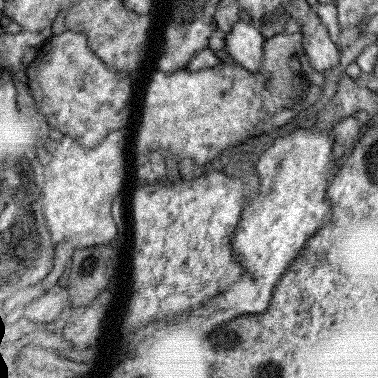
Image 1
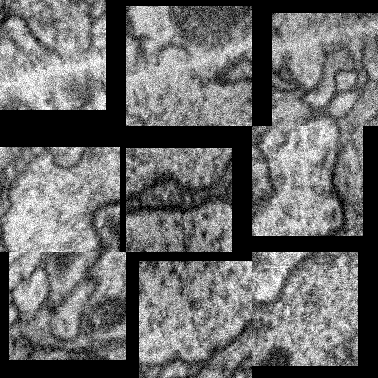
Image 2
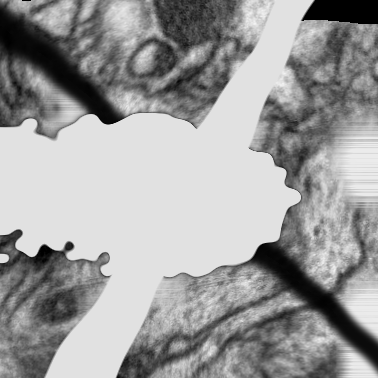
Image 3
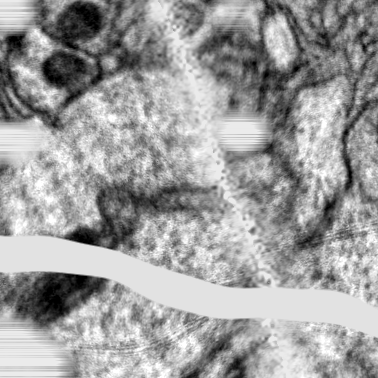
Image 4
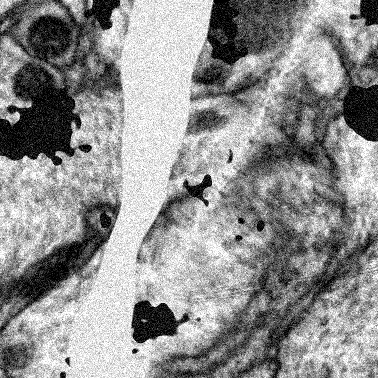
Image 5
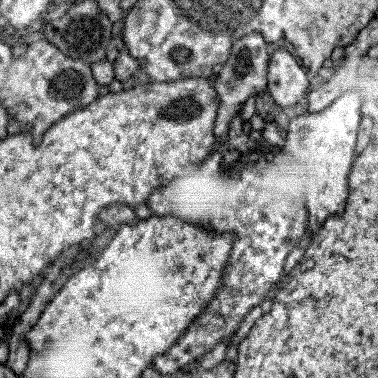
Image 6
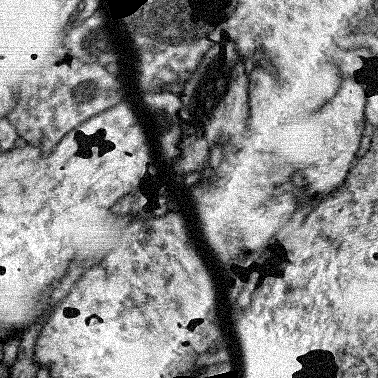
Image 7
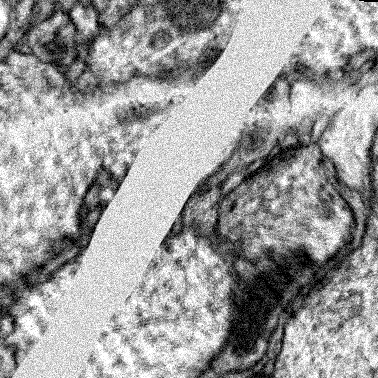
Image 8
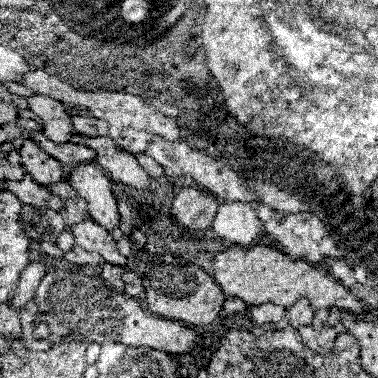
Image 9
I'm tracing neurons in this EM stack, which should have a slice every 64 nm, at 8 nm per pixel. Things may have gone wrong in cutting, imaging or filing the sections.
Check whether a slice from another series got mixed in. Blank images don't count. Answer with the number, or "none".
9

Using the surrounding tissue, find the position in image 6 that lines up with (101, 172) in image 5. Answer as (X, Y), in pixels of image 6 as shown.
(124, 168)

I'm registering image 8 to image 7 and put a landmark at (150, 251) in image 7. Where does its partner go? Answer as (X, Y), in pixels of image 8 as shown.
(170, 267)

